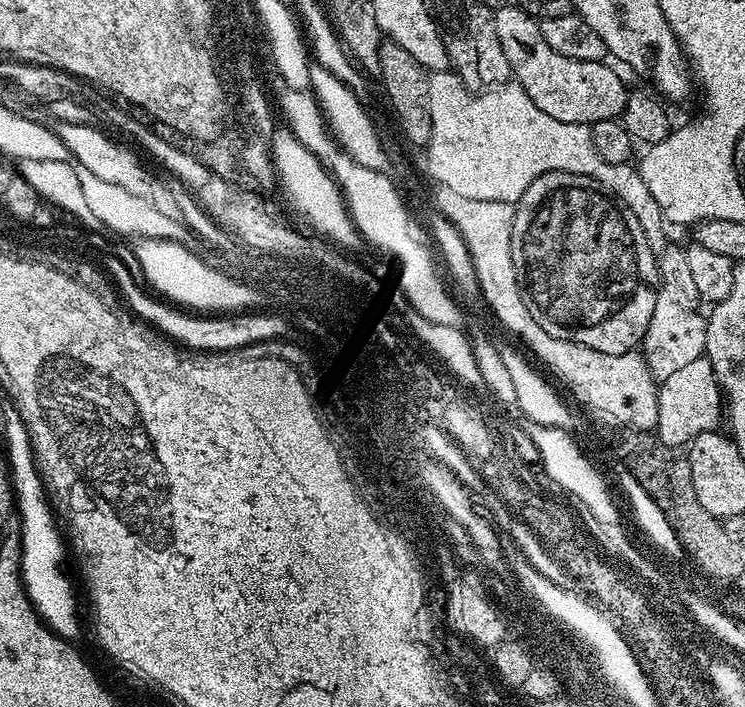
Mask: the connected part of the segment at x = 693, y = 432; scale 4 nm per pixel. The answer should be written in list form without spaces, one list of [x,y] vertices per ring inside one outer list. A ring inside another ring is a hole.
[[[705,355],[694,358],[685,367],[670,374],[670,378],[662,381],[658,388],[658,422],[654,429],[660,437],[660,443],[666,449],[680,448],[691,444],[693,438],[704,431],[721,427],[722,393],[720,383],[716,380],[714,370]]]

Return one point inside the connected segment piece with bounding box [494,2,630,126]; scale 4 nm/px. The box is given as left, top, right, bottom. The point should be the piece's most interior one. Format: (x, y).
(577, 92)

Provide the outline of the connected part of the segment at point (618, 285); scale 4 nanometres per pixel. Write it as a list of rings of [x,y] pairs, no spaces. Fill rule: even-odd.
[[[543,172],[541,176],[534,177],[530,186],[526,186],[522,198],[514,205],[516,213],[512,223],[510,250],[514,258],[514,270],[517,274],[522,274],[526,310],[530,310],[530,318],[534,318],[534,322],[538,322],[538,326],[542,326],[542,330],[546,330],[546,334],[582,346],[590,346],[590,350],[598,350],[602,354],[621,356],[633,351],[643,341],[644,332],[648,329],[650,322],[650,314],[654,314],[654,302],[658,285],[661,283],[658,256],[646,242],[646,234],[642,230],[642,226],[638,226],[638,218],[634,218],[632,211],[609,193],[597,190],[589,184],[590,182],[584,176],[569,172]]]

